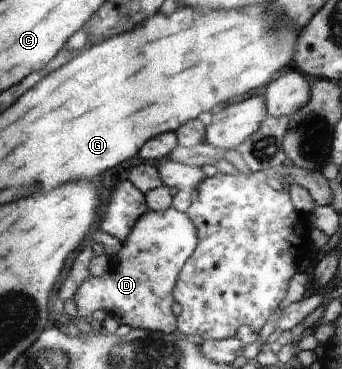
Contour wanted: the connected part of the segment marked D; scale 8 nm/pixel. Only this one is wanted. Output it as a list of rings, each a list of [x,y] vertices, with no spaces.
[[[174,207],[165,211],[149,211],[136,223],[127,241],[122,244],[121,251],[115,257],[117,264],[112,257],[109,272],[104,278],[89,276],[85,281],[85,286],[81,286],[77,291],[77,298],[74,297],[72,300],[77,304],[79,316],[89,316],[95,310],[105,308],[107,314],[111,315],[119,325],[126,325],[131,329],[175,332],[175,314],[171,310],[171,304],[175,300],[173,295],[175,282],[198,245],[199,236],[196,226],[186,213],[177,211]]]

